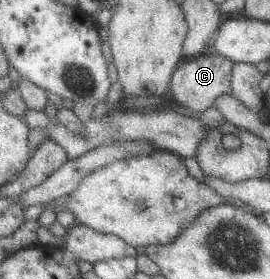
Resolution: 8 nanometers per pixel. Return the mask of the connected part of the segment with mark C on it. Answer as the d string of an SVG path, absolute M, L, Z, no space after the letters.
M213 52L199 56L185 57L175 67L168 85L168 100L181 103L191 111L200 112L213 106L213 101L220 95L230 93L230 71L234 62Z

